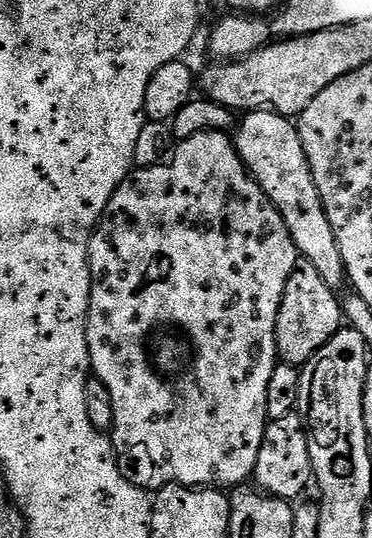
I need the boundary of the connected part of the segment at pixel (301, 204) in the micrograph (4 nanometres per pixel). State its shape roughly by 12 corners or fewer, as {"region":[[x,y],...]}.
{"region":[[242,115],[233,141],[300,259],[347,282],[298,125]]}

